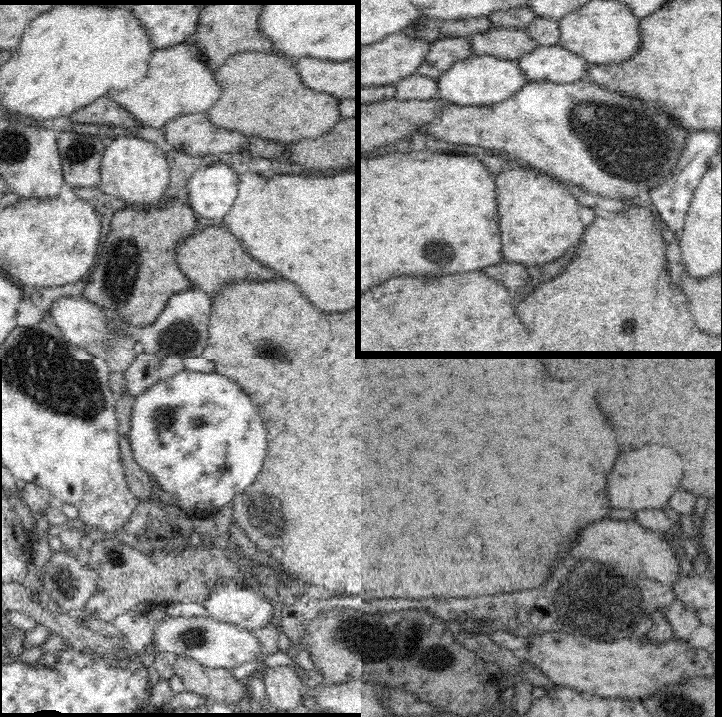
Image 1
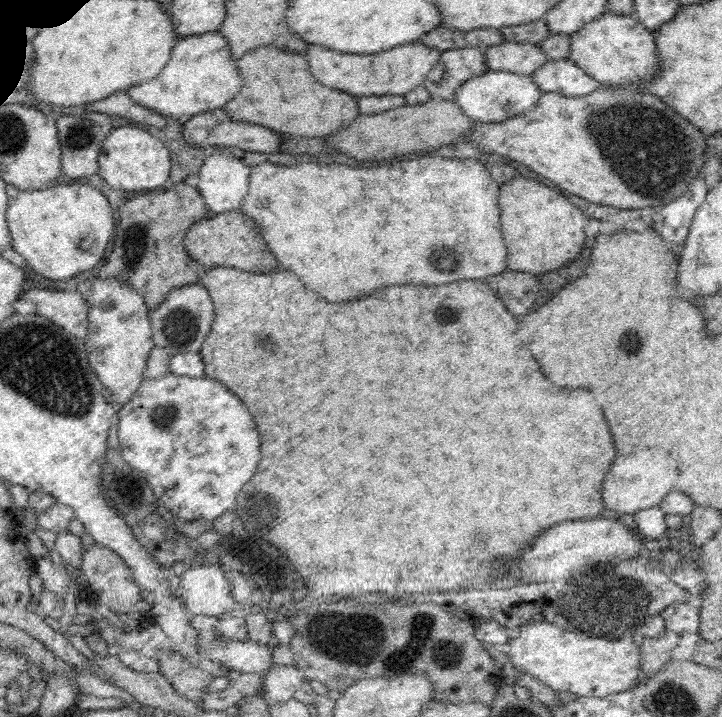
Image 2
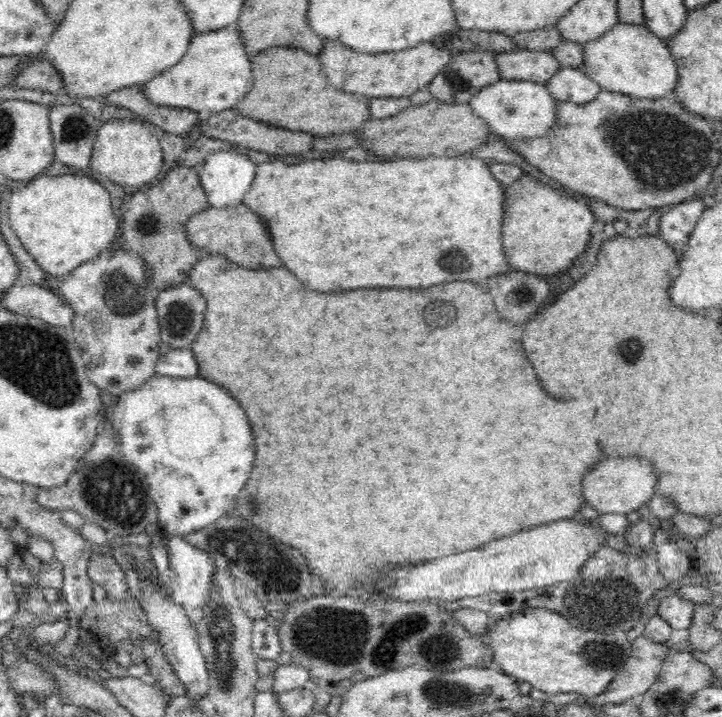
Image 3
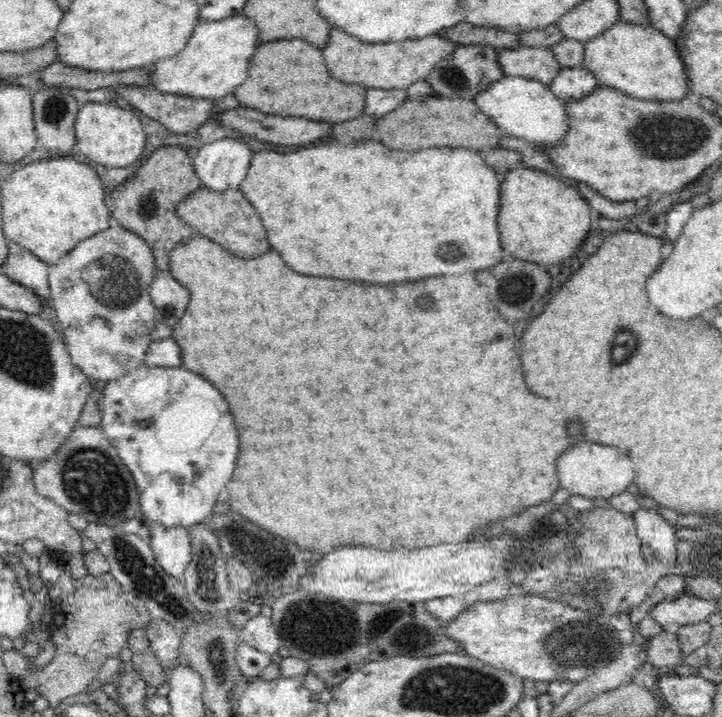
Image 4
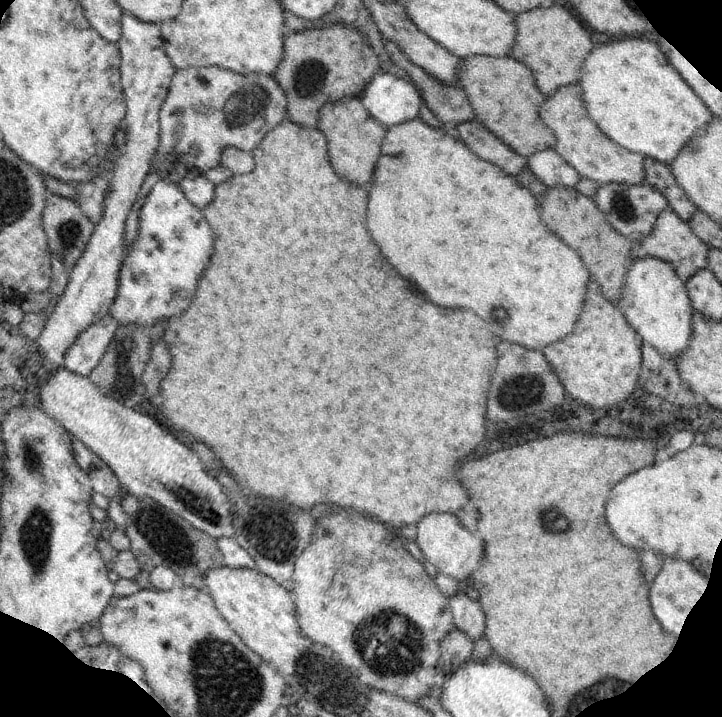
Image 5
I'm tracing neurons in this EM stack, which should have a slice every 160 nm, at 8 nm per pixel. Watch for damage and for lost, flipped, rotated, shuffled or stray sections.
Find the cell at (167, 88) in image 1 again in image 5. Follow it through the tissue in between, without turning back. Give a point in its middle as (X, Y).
(469, 23)

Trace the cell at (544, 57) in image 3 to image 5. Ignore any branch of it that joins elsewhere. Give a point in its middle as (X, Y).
(673, 240)

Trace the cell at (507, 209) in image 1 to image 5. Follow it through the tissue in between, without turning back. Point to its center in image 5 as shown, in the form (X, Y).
(599, 363)

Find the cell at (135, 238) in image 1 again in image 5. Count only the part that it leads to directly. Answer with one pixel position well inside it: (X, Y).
(320, 66)

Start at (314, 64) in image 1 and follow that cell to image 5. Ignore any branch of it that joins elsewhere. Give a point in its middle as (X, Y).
(594, 156)

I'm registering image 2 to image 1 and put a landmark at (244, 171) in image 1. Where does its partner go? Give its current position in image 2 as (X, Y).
(250, 167)

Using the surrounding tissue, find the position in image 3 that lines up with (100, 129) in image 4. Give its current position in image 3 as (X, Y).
(110, 137)

